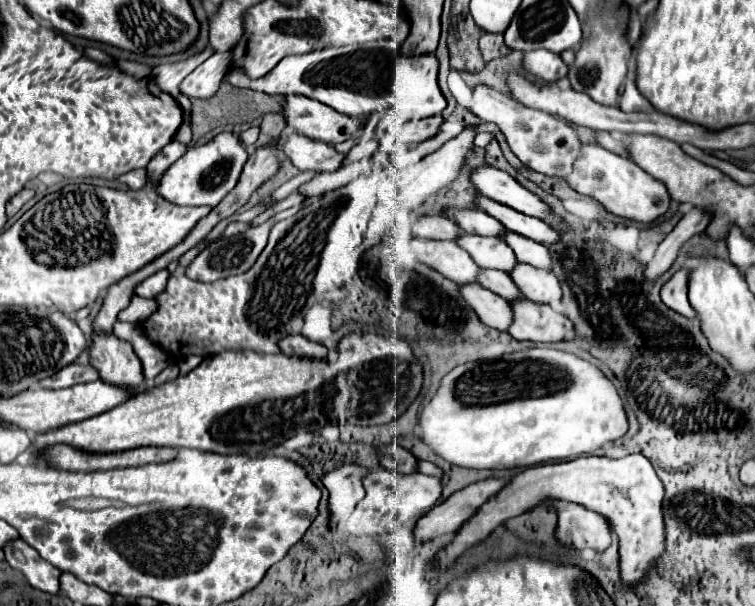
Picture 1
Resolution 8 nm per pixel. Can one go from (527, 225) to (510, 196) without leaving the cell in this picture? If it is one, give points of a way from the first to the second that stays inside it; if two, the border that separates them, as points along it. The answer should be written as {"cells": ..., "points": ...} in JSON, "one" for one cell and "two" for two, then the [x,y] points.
{"cells":"two","points":[[478,193],[496,200],[499,204],[510,206],[513,210],[521,212],[521,214],[534,216],[548,223]]}

